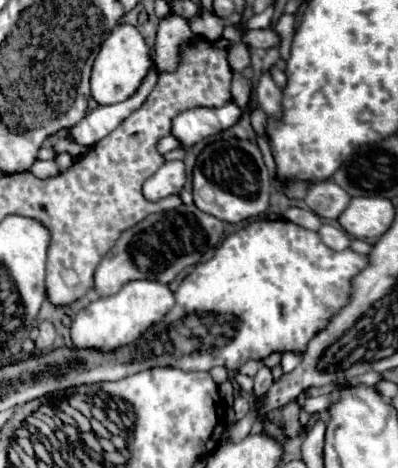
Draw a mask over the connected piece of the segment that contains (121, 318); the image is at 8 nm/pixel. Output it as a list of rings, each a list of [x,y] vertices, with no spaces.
[[[132,280],[108,298],[98,298],[90,306],[82,308],[72,322],[72,342],[76,348],[100,348],[114,350],[124,344],[140,338],[154,322],[160,322],[162,316],[174,306],[174,294],[162,282],[150,280]]]

